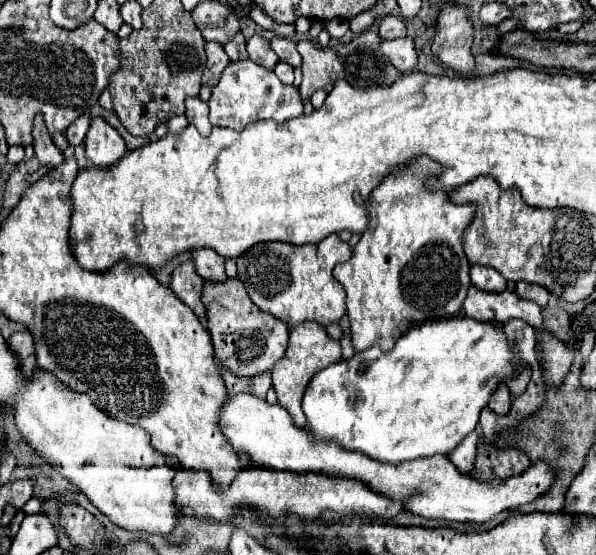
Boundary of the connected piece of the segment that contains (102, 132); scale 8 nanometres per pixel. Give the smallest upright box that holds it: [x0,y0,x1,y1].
[85,118,127,168]

